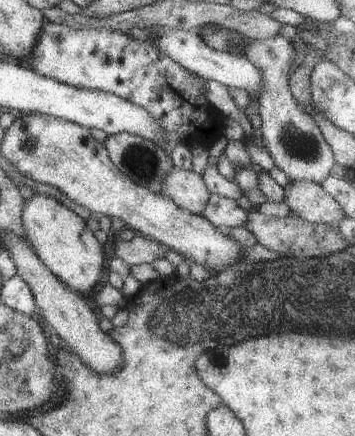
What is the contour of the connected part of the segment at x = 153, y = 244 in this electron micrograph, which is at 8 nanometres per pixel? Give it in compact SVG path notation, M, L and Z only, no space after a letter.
M136 234L129 241L116 241L114 258L124 261L130 267L131 265L150 263L154 259L164 258L165 249L166 247L157 241Z

